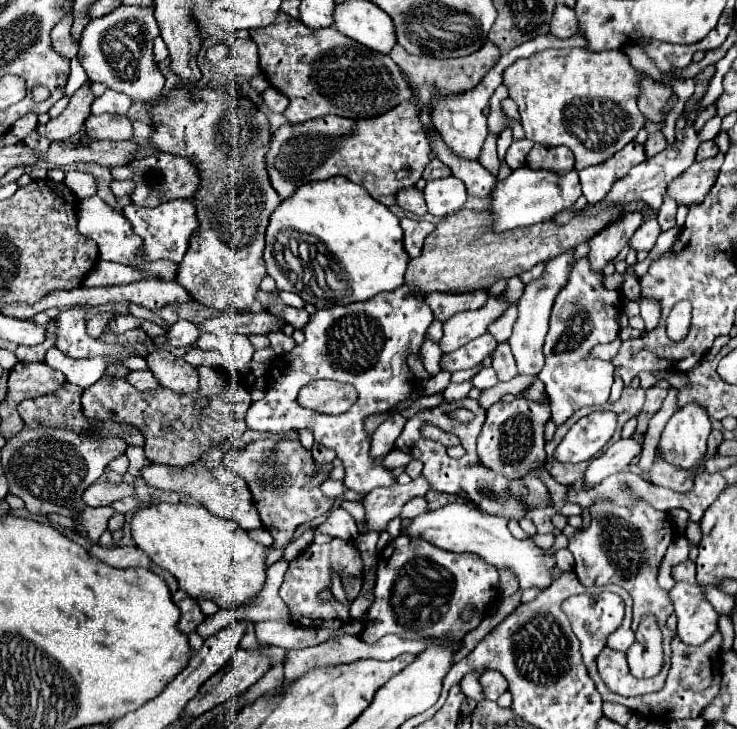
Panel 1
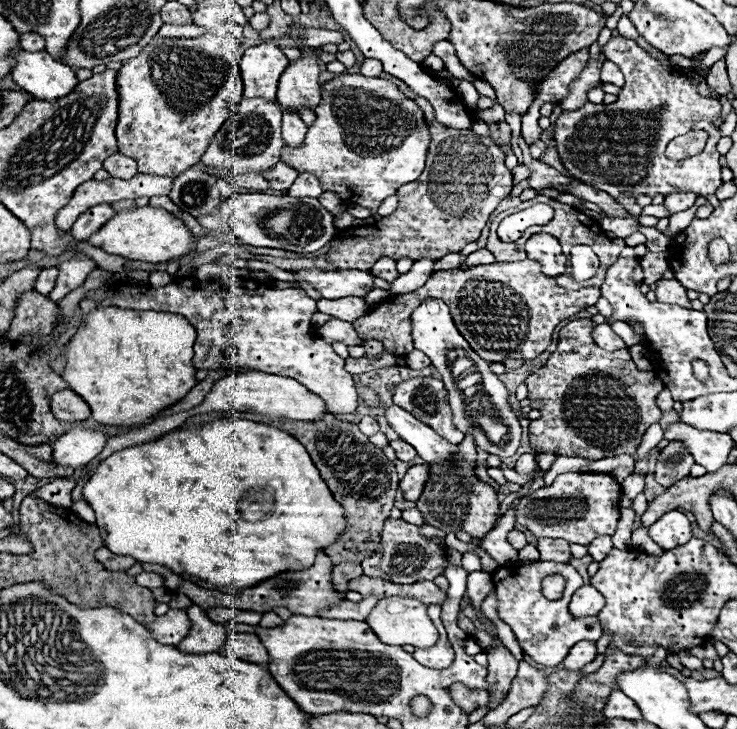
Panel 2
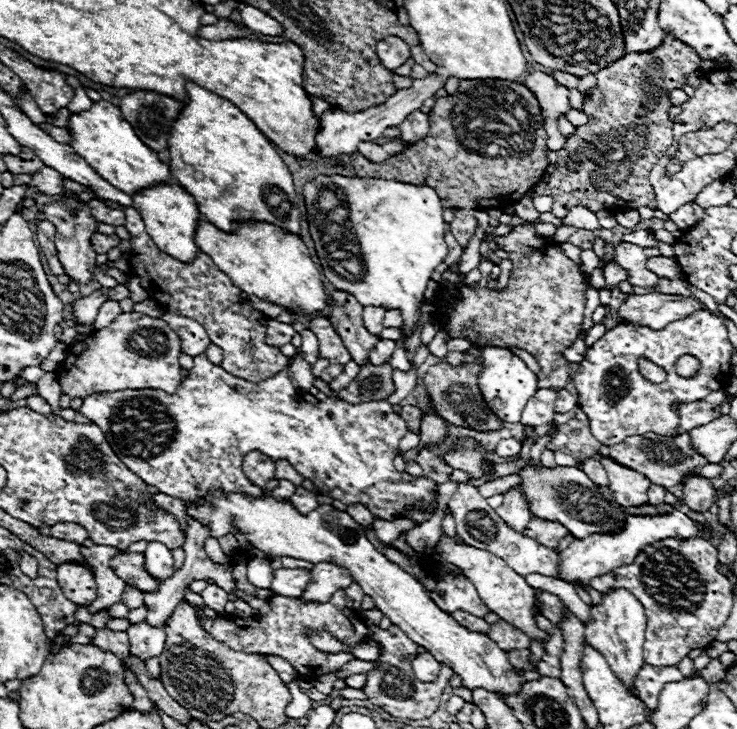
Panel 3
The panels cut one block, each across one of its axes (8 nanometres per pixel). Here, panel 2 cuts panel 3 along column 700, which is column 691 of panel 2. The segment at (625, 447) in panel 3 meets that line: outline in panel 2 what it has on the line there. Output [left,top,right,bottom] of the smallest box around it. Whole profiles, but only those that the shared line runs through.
[654,442,694,488]

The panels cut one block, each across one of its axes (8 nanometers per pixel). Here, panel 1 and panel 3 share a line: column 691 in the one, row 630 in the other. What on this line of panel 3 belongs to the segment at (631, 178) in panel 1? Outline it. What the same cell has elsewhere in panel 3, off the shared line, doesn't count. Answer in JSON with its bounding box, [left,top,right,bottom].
[128,622,166,660]

